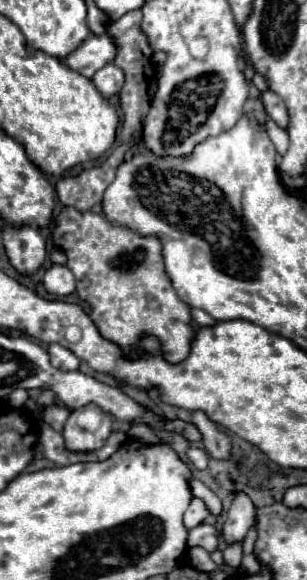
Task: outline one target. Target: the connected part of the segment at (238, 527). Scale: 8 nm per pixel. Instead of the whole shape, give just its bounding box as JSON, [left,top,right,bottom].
[223,491,255,543]

